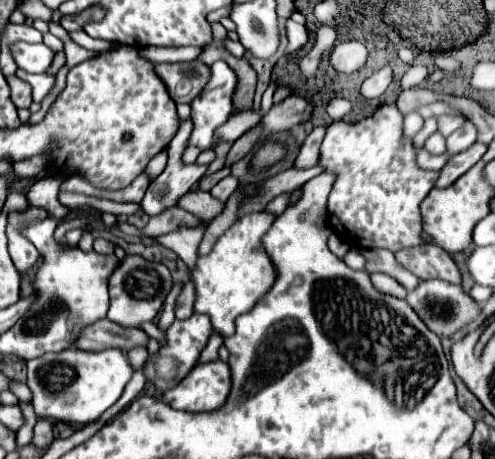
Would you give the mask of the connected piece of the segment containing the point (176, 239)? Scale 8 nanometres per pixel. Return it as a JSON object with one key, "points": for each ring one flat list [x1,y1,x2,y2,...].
{"points":[[212,220,205,221,201,227,193,229,179,229,156,240,160,245,173,250,189,268,194,268,199,244,211,222]]}

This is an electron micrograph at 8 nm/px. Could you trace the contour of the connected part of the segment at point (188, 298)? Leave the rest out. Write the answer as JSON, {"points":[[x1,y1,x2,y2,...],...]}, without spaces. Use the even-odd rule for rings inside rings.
{"points":[[187,282,181,290,181,294,177,296,177,304,175,304,175,316,179,320,185,320,193,314,193,300,195,300,195,288,191,282]]}

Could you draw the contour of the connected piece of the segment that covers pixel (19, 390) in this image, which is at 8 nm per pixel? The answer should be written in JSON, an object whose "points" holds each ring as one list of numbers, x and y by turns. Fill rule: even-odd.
{"points":[[11,382,9,386,9,391,15,394,19,401,21,402,30,402,32,401,32,392,23,382]]}

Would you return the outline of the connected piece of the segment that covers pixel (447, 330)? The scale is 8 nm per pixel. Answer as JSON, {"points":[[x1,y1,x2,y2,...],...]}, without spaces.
{"points":[[429,280,429,282,419,282,419,286,415,290,411,290,407,294,407,302,415,308,415,312,419,312,419,316,423,318,423,322,439,336,451,336,453,332,457,332,461,326,465,326,467,322,471,322,477,314,479,314,479,304,475,304,463,290,459,284,449,284,445,280]]}

